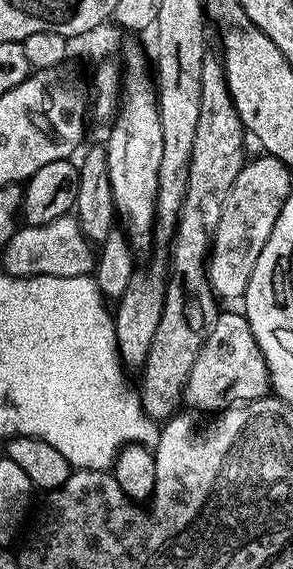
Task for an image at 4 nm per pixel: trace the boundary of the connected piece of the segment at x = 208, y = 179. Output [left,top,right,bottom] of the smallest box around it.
[188,53,244,187]

